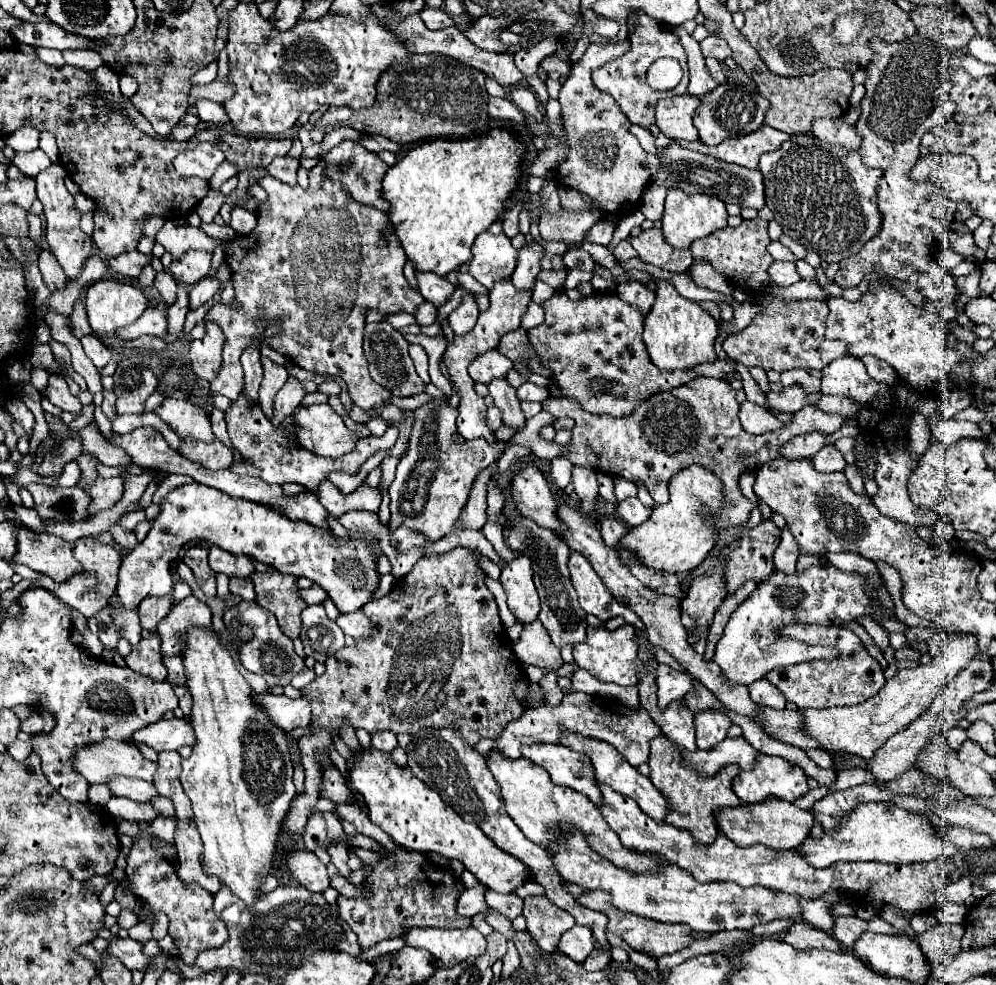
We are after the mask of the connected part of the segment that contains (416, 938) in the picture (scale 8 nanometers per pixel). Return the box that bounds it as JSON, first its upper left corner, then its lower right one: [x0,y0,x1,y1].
[403,927,487,967]

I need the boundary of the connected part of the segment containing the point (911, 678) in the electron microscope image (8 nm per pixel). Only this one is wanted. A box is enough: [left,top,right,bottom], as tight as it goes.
[801,633,979,759]

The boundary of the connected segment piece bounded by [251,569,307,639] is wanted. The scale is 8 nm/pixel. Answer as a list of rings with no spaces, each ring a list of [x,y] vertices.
[[[269,569],[265,573],[251,573],[251,581],[255,585],[257,603],[277,617],[279,627],[289,639],[299,637],[301,609],[307,603],[301,599],[299,587],[295,585],[297,577],[283,575],[277,569]]]

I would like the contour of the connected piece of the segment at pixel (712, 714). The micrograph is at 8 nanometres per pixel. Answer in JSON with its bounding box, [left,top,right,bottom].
[695,709,731,749]

